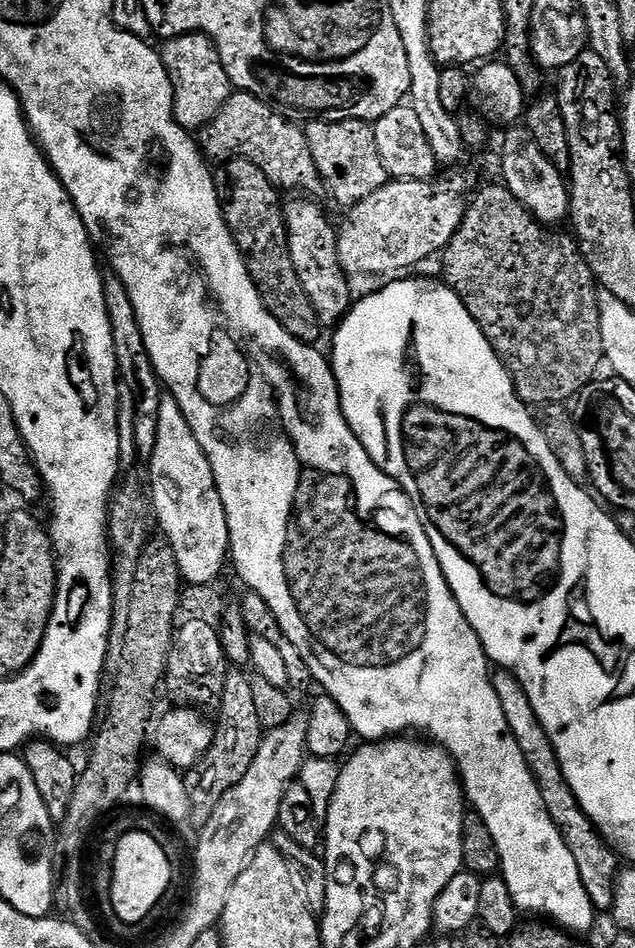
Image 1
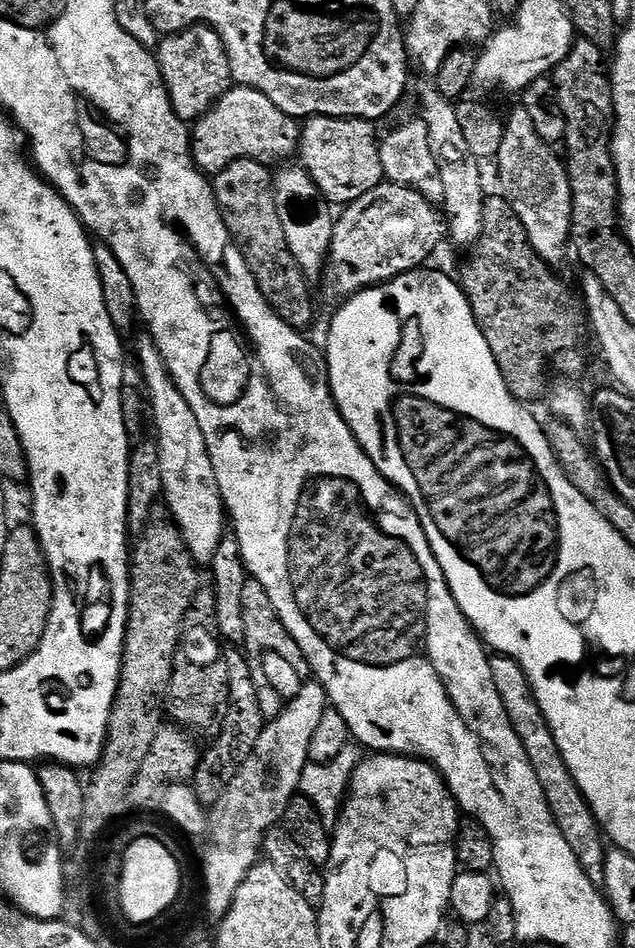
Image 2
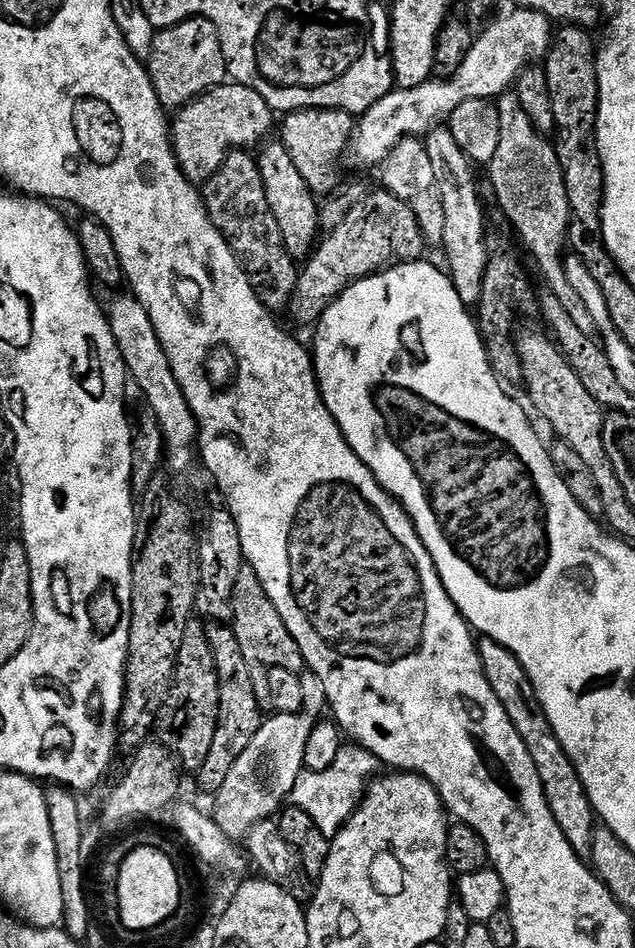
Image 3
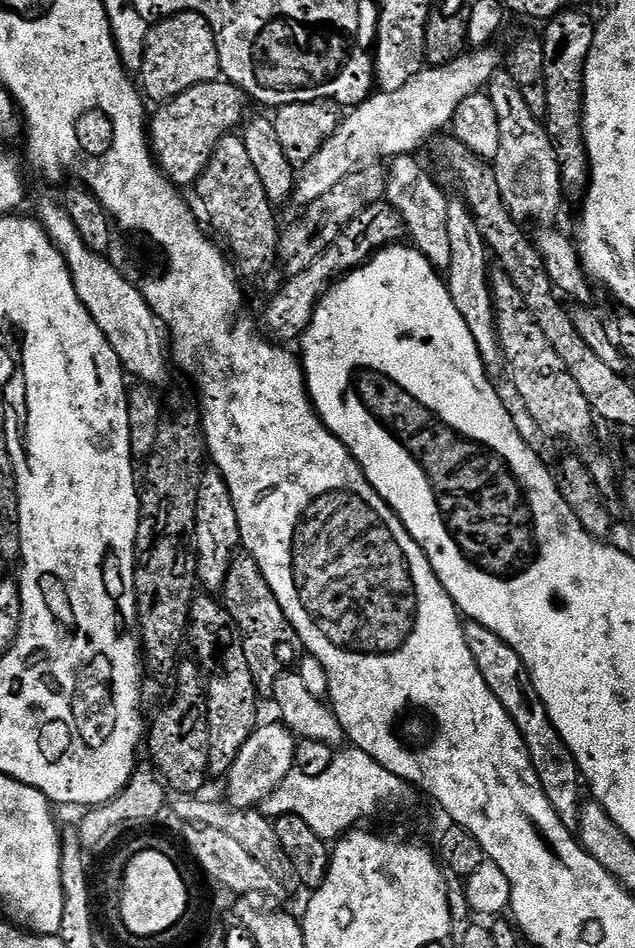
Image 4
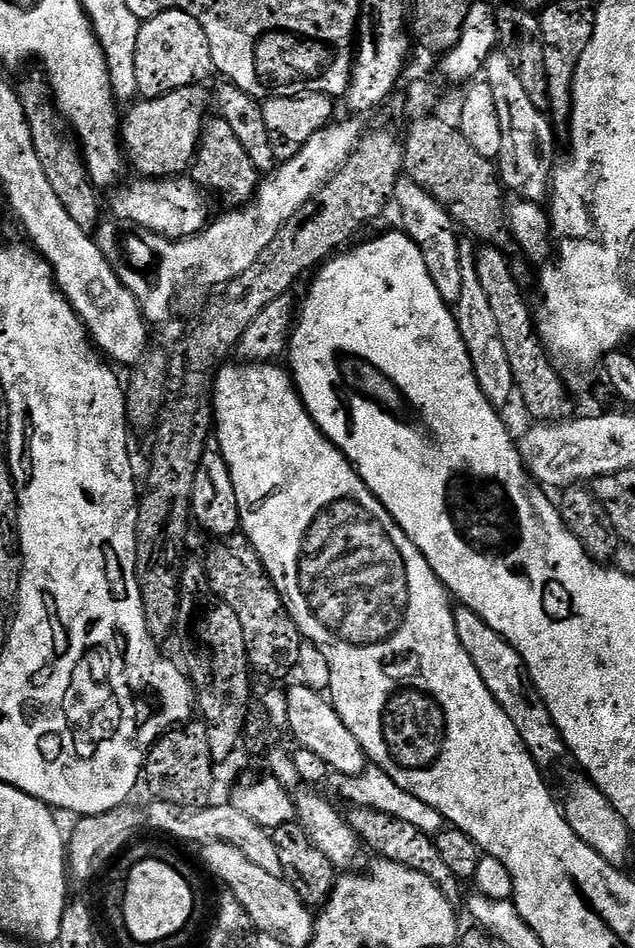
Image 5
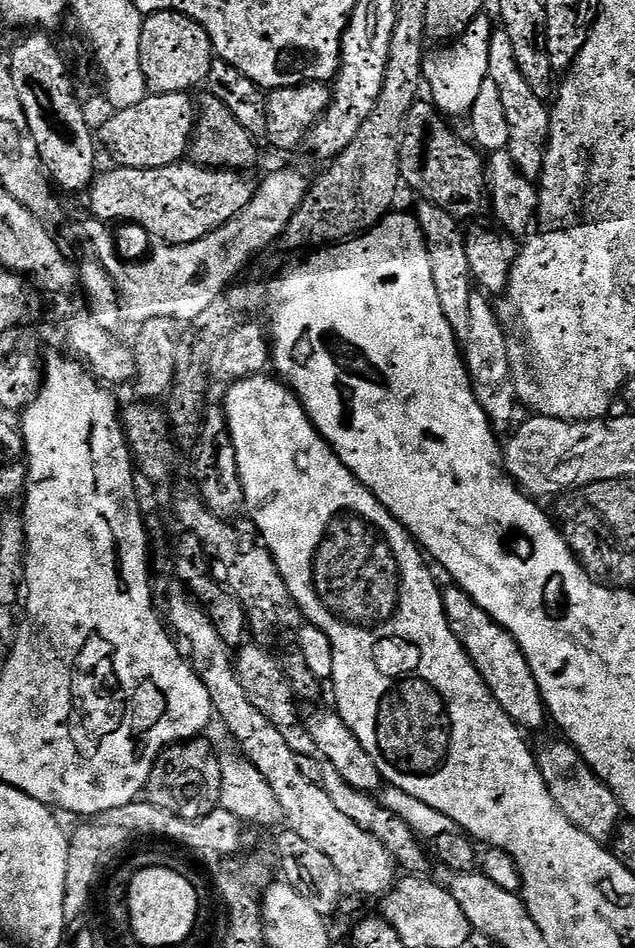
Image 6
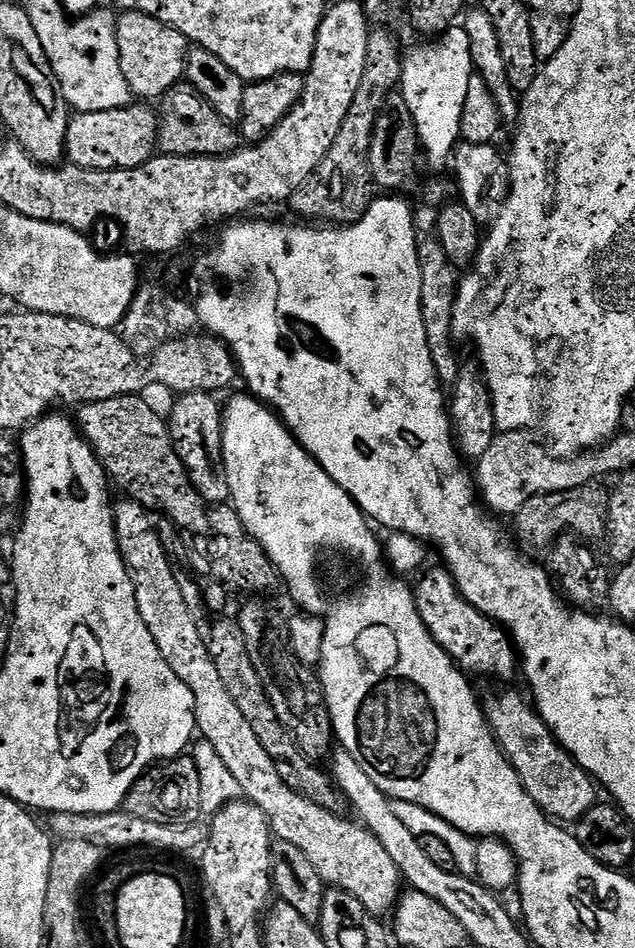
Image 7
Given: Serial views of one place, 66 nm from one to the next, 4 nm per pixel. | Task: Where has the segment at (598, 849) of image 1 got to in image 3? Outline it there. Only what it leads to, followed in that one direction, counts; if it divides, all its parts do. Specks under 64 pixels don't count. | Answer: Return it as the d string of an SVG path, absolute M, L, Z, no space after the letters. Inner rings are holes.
M483 637L477 643L477 648L483 672L490 682L490 690L498 694L498 702L502 702L510 722L514 722L514 730L518 730L522 742L526 742L526 750L530 750L530 758L534 758L534 770L538 770L538 778L542 782L542 790L546 794L550 814L554 814L554 822L558 822L558 830L566 834L566 842L570 842L577 856L591 857L592 836L598 827L596 811L592 808L590 798L586 794L586 786L574 762L566 754L562 742L558 742L558 734L554 734L554 726L550 726L550 718L546 718L538 702L538 694L530 682L529 675L514 654L500 643Z

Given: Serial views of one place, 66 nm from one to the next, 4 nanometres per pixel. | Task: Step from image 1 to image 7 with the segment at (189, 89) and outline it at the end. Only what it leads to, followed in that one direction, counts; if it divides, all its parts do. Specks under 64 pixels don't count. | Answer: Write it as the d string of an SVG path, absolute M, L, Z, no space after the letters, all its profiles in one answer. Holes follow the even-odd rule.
M131 10L125 16L128 26L121 29L120 37L123 63L133 93L144 102L152 102L148 100L156 100L159 96L167 97L179 85L176 83L185 79L190 53L188 37L171 24L163 24L157 16L146 16Z

